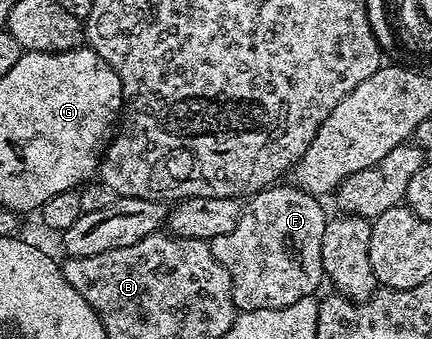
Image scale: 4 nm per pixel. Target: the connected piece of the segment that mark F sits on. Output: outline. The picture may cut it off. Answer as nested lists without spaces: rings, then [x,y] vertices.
[[[274,184],[258,194],[252,195],[244,203],[239,224],[227,236],[215,236],[211,243],[215,260],[227,268],[227,276],[231,276],[233,303],[238,312],[259,312],[271,308],[287,308],[287,304],[295,304],[295,300],[312,298],[318,292],[321,282],[326,281],[323,272],[323,232],[327,221],[327,213],[320,206],[318,199],[300,190],[295,184]]]

